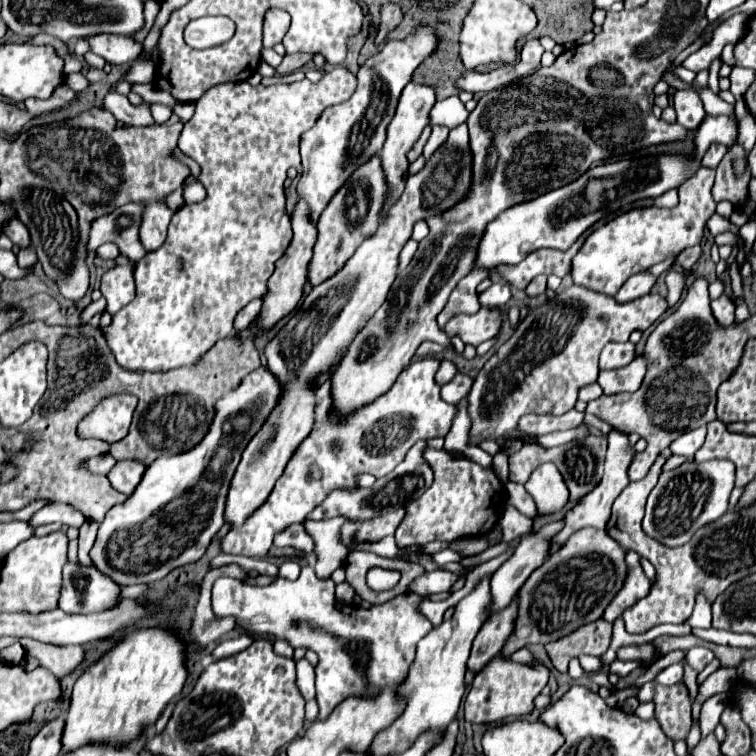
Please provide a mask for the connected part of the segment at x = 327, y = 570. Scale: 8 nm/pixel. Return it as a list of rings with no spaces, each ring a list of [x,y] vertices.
[[[337,516],[335,520],[305,520],[303,522],[305,530],[311,534],[311,538],[317,544],[315,572],[319,576],[331,576],[331,572],[345,562],[349,550],[341,550],[345,546],[339,540],[339,528],[343,528],[343,524],[347,522],[349,522],[347,516]]]

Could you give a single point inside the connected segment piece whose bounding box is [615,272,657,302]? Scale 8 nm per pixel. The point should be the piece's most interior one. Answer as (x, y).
(638, 285)

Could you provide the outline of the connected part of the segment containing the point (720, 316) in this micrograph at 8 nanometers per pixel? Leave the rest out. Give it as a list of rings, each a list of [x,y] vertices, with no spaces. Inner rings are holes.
[[[721,294],[719,298],[715,298],[711,302],[711,308],[713,308],[713,314],[721,326],[727,326],[735,320],[735,304],[727,294]]]

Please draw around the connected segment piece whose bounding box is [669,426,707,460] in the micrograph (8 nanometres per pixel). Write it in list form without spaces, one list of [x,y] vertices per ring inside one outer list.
[[[705,426],[703,428],[697,428],[697,430],[691,430],[691,432],[685,432],[683,436],[679,436],[677,440],[671,442],[671,452],[677,454],[677,456],[685,456],[687,460],[693,460],[695,452],[699,450],[699,446],[703,444],[705,440]]]

